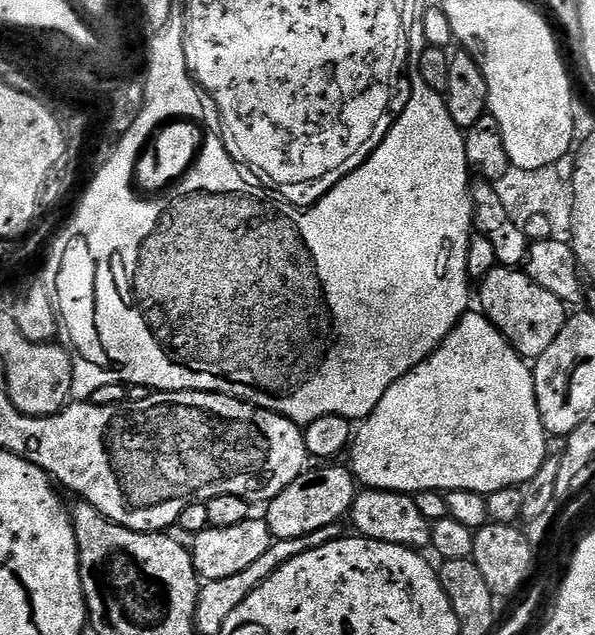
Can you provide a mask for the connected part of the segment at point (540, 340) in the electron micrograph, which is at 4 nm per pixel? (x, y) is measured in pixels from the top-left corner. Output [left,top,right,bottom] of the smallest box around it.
[479,265,567,361]

